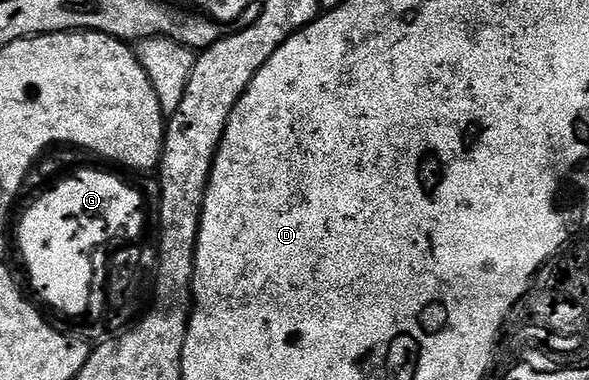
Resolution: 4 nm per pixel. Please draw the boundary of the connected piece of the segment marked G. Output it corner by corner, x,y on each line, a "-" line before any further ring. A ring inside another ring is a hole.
88,167
74,180
63,179
63,189
55,193
42,192
40,198
24,213
19,223
19,249
31,283
40,297
62,316
64,313
79,313
89,298
90,265
87,253
91,253
99,241
107,237
132,237
139,232
139,199
131,193
130,184
120,176
101,174
99,168

